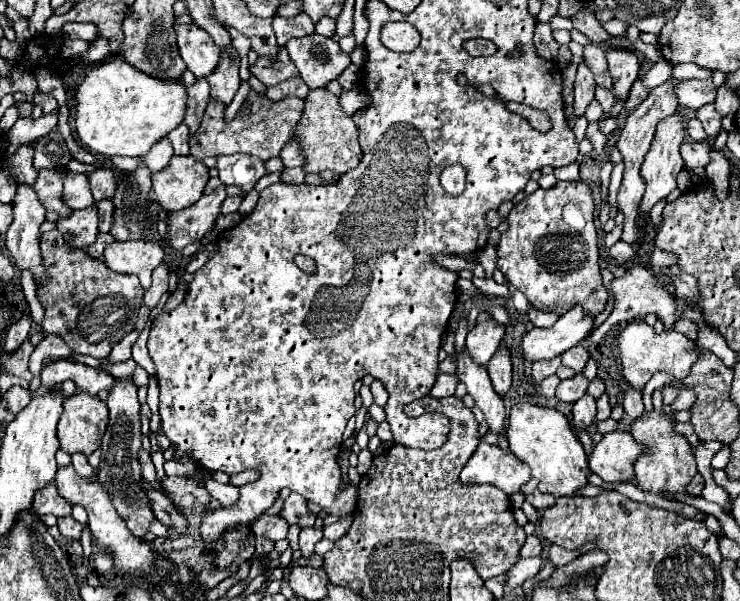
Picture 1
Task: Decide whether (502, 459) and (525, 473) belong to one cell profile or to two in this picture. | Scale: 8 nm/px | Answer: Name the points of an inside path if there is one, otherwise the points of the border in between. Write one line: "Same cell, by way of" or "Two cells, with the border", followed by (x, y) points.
Same cell, by way of (519, 470)

